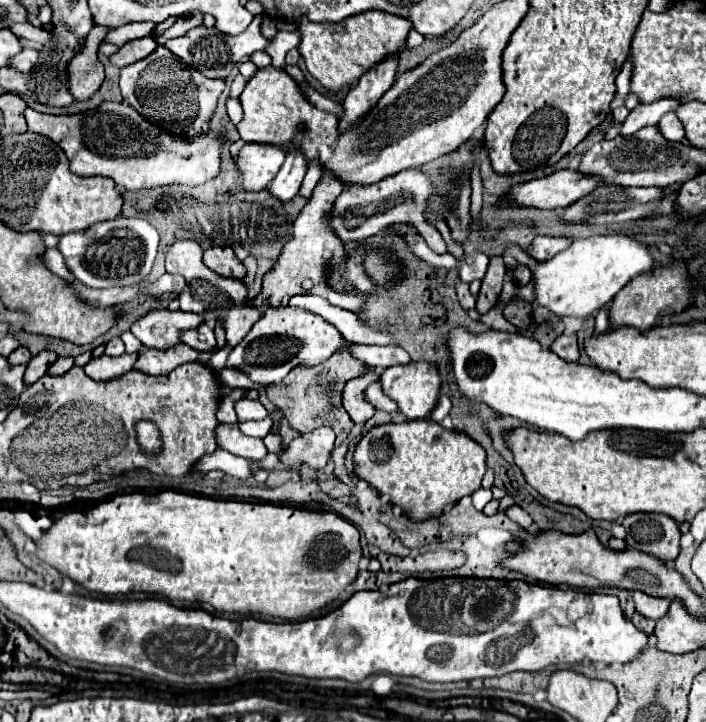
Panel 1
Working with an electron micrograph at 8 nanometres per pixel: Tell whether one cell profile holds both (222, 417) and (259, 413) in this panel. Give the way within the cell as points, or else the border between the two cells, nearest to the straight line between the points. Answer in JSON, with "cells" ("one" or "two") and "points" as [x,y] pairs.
{"cells":"two","points":[[240,422],[234,408],[234,402],[245,397]]}

